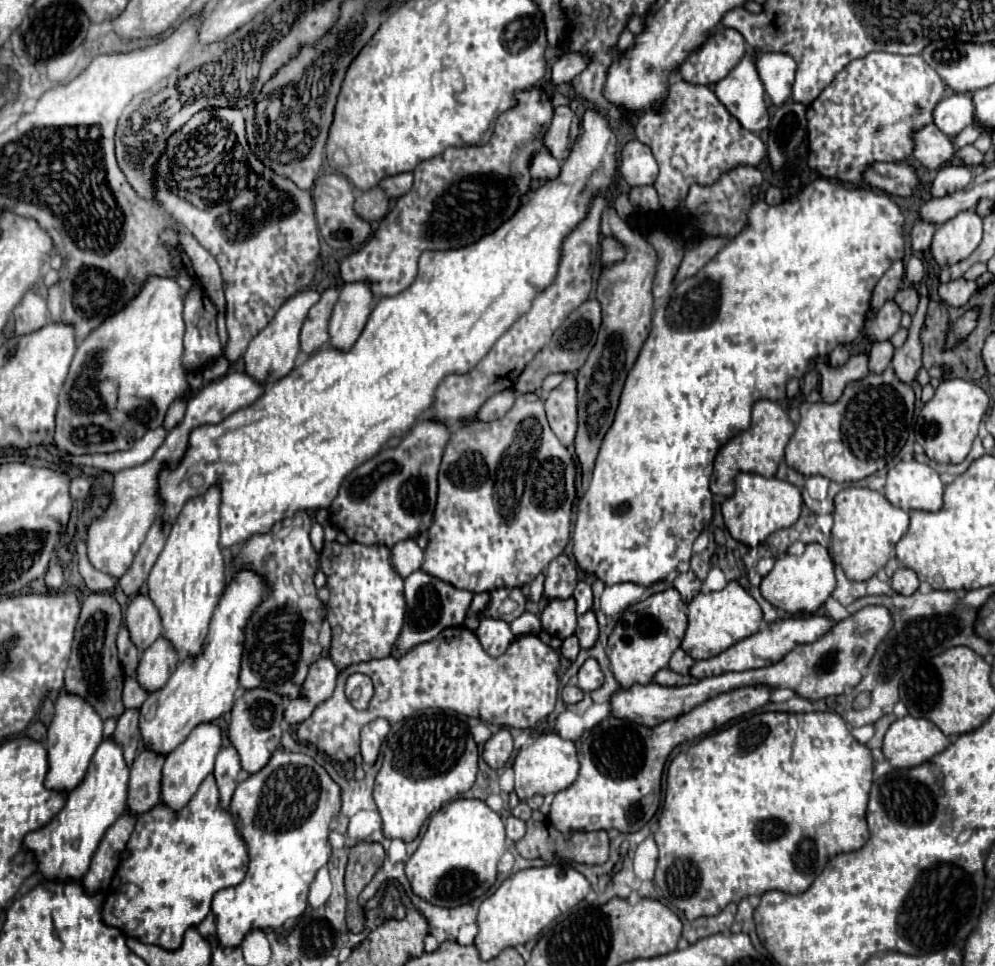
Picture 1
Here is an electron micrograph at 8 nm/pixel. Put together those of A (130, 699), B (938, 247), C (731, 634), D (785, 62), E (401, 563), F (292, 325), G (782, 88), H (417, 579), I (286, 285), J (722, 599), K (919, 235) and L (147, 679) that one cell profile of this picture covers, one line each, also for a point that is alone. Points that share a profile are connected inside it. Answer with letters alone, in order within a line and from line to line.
A
B
C J
D G
E
F
H
I
K
L

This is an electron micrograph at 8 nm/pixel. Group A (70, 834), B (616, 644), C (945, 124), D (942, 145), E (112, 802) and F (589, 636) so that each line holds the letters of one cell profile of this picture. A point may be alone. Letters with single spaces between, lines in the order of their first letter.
A E
B
C
D
F

